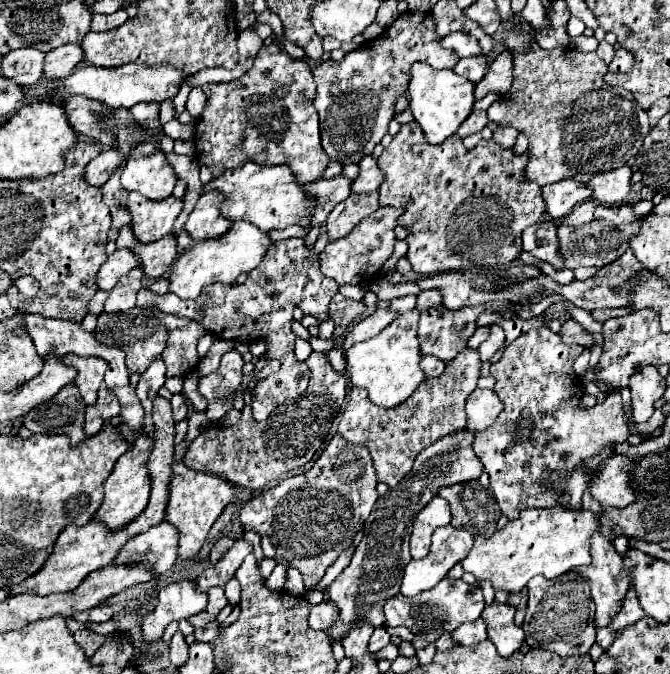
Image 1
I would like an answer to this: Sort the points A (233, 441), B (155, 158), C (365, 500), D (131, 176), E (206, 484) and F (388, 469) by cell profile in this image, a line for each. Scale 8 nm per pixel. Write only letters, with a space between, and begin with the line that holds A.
A
B D
C
E
F

